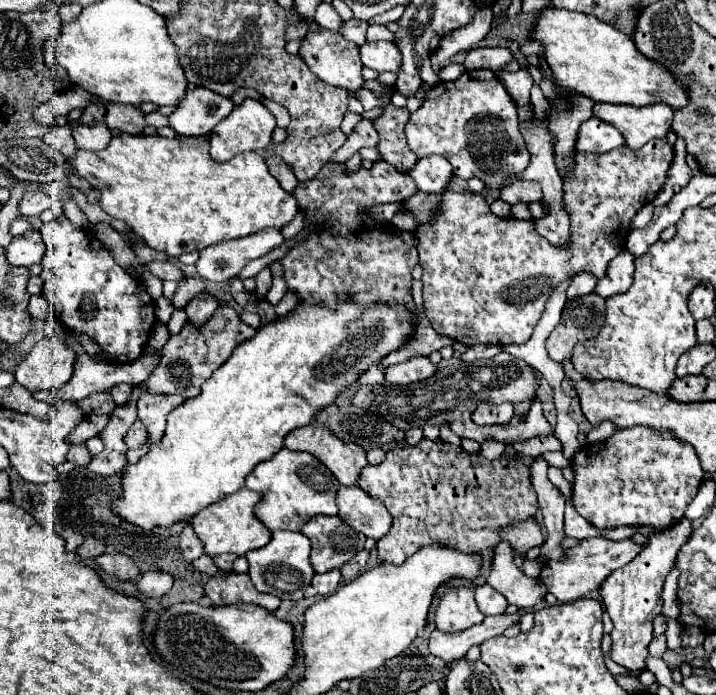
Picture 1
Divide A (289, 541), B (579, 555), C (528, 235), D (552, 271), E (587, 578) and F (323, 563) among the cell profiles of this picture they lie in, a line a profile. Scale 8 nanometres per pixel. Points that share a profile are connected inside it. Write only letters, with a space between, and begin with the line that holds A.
A
B E
C D
F

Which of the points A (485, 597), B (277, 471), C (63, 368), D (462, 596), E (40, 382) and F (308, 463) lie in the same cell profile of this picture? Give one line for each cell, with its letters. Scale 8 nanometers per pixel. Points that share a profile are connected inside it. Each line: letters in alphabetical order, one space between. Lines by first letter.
A
B F
C E
D

